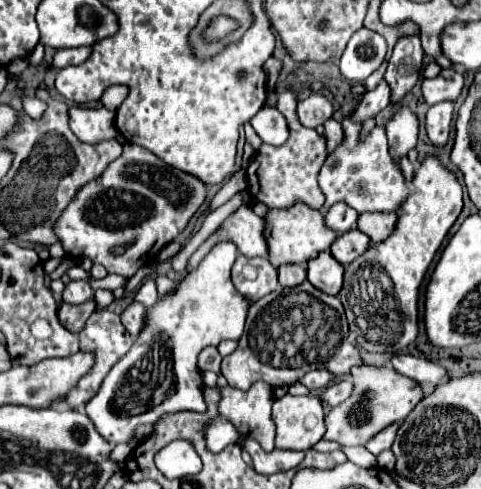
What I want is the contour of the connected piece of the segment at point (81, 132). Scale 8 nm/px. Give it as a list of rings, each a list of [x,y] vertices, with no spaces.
[[[72,106],[68,110],[70,118],[70,130],[82,140],[82,142],[102,142],[116,136],[114,126],[114,112],[106,108],[82,108]]]

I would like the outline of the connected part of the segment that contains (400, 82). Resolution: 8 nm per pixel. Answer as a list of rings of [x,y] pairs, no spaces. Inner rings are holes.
[[[402,36],[396,42],[384,76],[392,88],[392,102],[402,100],[402,96],[408,90],[412,90],[412,86],[420,78],[422,58],[424,58],[424,52],[418,36]]]

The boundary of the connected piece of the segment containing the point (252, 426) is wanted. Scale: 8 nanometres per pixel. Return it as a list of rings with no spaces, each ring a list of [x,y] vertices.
[[[256,382],[248,392],[230,386],[220,392],[220,414],[226,416],[244,438],[254,438],[266,452],[272,452],[276,436],[276,426],[270,418],[270,408],[274,402],[272,386],[266,382]]]

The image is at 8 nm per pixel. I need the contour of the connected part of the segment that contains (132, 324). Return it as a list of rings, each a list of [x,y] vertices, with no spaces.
[[[134,300],[134,302],[130,302],[130,304],[122,310],[122,314],[120,314],[124,328],[126,328],[134,338],[138,336],[140,328],[144,326],[145,312],[146,308]]]

